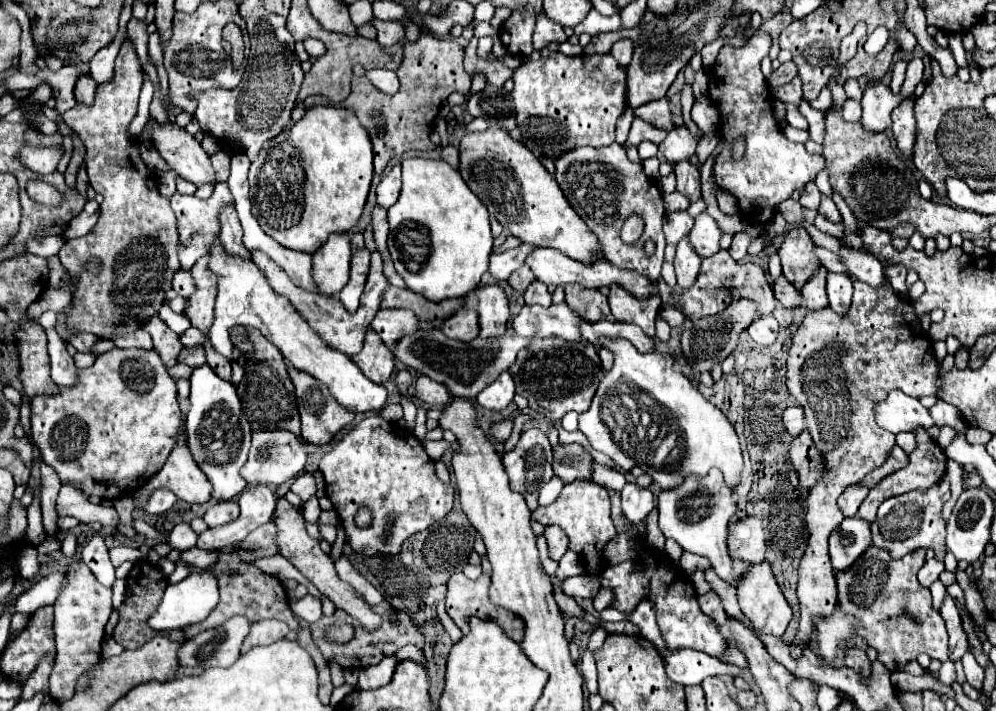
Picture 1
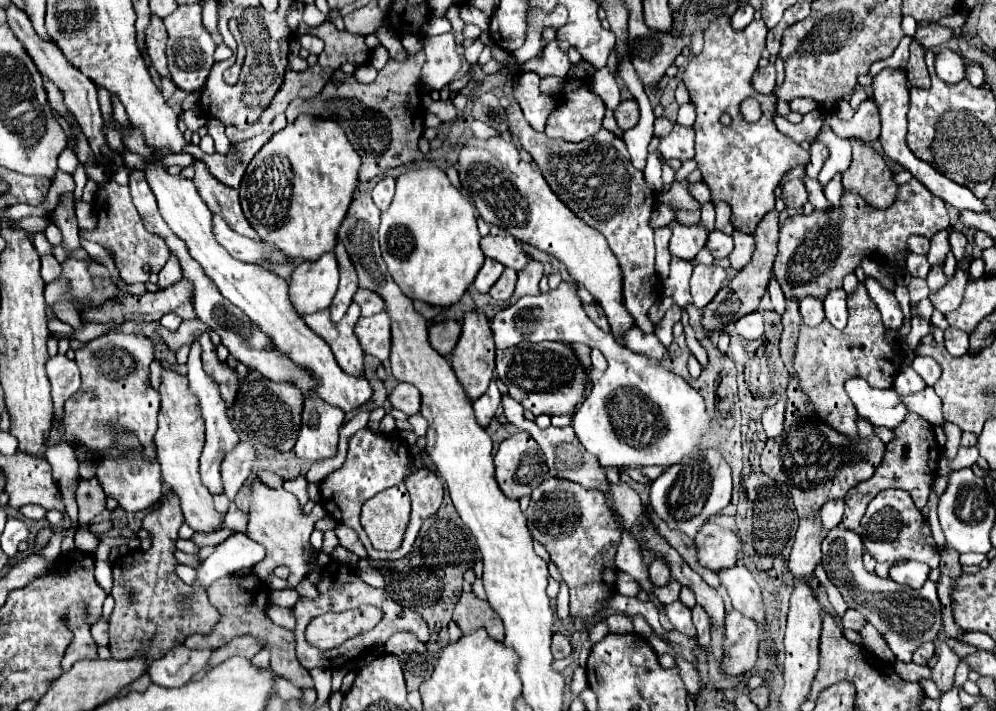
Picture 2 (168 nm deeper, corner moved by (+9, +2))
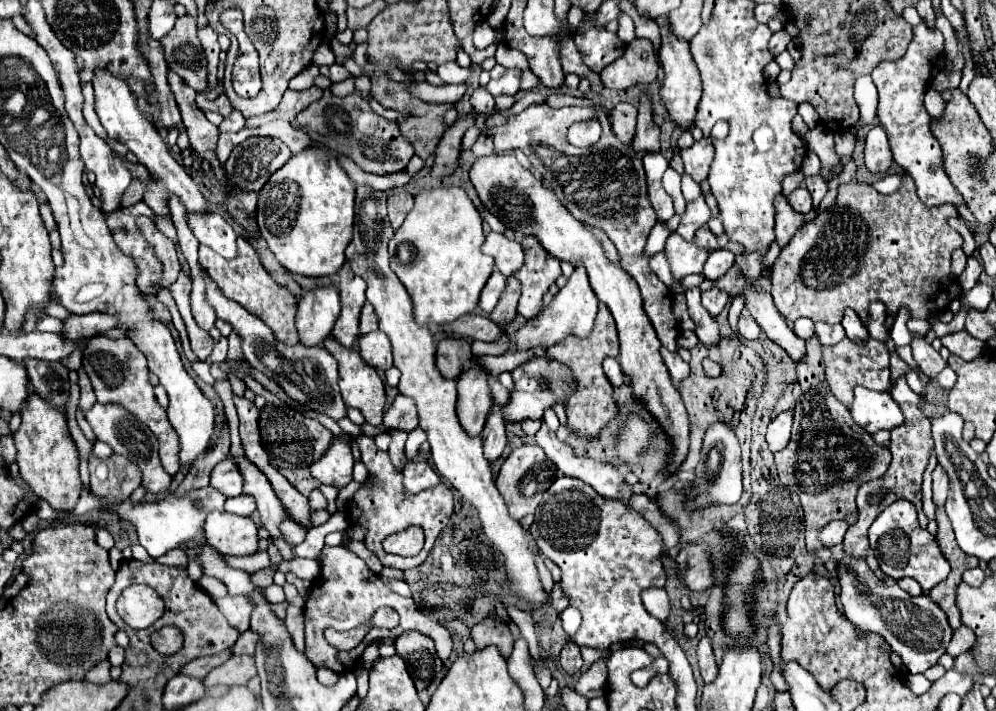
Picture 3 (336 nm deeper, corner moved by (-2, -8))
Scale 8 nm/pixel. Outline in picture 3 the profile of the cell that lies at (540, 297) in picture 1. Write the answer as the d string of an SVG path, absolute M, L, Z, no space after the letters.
M527 236L521 242L525 252L525 266L523 270L517 270L513 276L521 282L521 298L517 312L529 320L543 308L543 294L549 290L549 284L557 280L561 274L559 260L549 256L535 238Z

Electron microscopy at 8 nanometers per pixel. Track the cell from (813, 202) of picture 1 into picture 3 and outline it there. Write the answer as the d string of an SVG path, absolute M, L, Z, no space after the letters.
M799 186L795 192L791 192L787 200L793 206L793 210L799 214L807 214L813 210L813 200L811 200L811 194L805 186Z

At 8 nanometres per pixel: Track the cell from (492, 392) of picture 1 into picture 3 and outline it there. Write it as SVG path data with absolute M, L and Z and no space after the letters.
M497 402L493 404L493 408L491 408L489 416L487 416L485 428L481 432L481 438L483 438L483 446L485 446L487 458L491 458L491 462L495 462L503 454L505 444L507 444L503 406L501 404L497 404Z

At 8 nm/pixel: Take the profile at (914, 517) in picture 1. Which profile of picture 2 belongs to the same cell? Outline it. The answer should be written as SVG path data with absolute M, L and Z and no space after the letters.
M884 490L876 498L872 498L856 532L860 534L864 548L874 556L876 562L918 560L928 564L930 568L938 568L940 554L932 538L930 526L920 510L914 506L910 494L904 490Z

